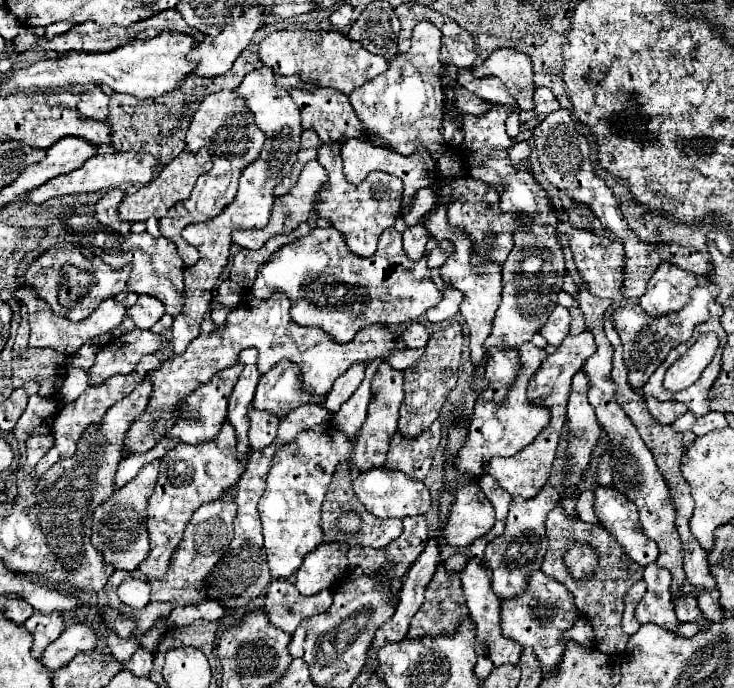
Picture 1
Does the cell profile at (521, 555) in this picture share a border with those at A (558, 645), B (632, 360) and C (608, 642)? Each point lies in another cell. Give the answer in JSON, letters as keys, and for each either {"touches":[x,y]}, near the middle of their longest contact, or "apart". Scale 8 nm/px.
{"A":{"touches":[525,586]},"B":"apart","C":{"touches":[546,534]}}

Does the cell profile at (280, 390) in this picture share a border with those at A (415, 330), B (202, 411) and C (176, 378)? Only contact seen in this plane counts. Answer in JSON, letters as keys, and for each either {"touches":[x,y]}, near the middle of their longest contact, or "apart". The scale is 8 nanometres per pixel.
{"A":"apart","B":"apart","C":{"touches":[299,374]}}

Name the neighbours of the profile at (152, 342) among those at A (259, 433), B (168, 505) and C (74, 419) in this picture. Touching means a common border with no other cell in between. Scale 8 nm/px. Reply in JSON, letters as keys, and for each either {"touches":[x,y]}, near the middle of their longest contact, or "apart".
{"A":"apart","B":"apart","C":{"touches":[111,377]}}

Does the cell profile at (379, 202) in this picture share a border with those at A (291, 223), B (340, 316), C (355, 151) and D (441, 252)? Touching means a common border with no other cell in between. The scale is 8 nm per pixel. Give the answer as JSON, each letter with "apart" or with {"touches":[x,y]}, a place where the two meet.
{"A":{"touches":[325,185]},"B":{"touches":[352,251]},"C":{"touches":[368,174]},"D":"apart"}

